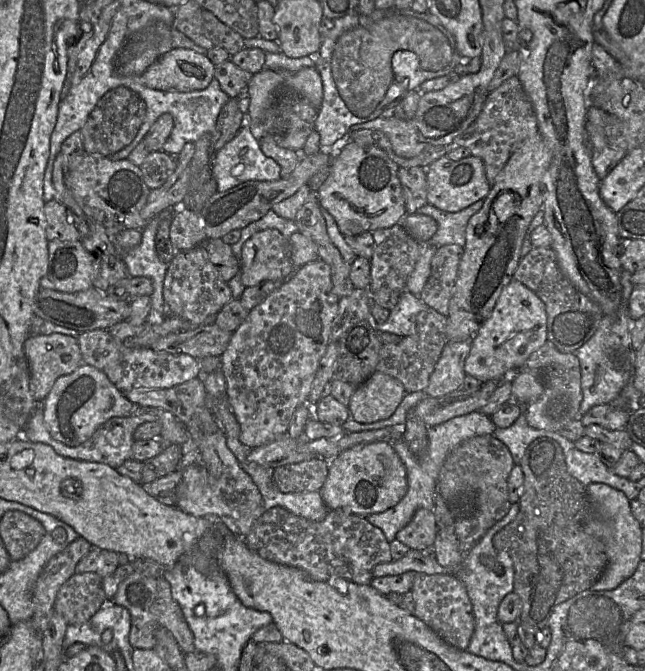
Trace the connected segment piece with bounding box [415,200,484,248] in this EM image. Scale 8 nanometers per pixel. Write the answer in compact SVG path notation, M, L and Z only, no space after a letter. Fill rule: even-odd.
M479 200L459 212L446 212L431 204L425 204L415 213L432 217L437 222L437 231L426 243L435 247L457 244L465 246L466 227L469 219L483 206Z

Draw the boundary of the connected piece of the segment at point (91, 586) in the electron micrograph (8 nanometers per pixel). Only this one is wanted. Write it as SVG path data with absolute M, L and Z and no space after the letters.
M96 572L73 574L58 591L54 611L60 614L68 625L88 622L107 600L102 579Z

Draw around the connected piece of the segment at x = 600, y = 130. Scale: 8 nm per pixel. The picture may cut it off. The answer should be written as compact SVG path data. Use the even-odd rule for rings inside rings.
M590 105L586 130L592 148L592 166L603 180L629 152L622 135L623 124L617 117Z

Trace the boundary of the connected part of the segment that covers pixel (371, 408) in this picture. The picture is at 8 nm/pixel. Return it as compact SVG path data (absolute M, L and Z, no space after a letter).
M376 371L352 394L347 406L350 418L359 423L385 420L394 413L405 394L400 381Z

